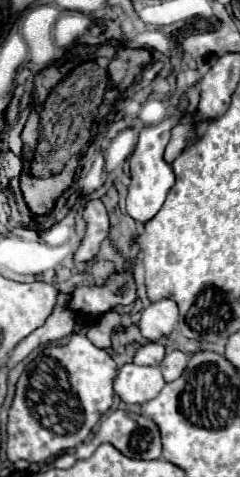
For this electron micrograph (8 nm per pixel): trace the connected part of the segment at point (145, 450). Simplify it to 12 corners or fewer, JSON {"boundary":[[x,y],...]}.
{"boundary":[[114,410],[76,458],[90,458],[104,442],[128,458],[162,454],[150,418]]}

